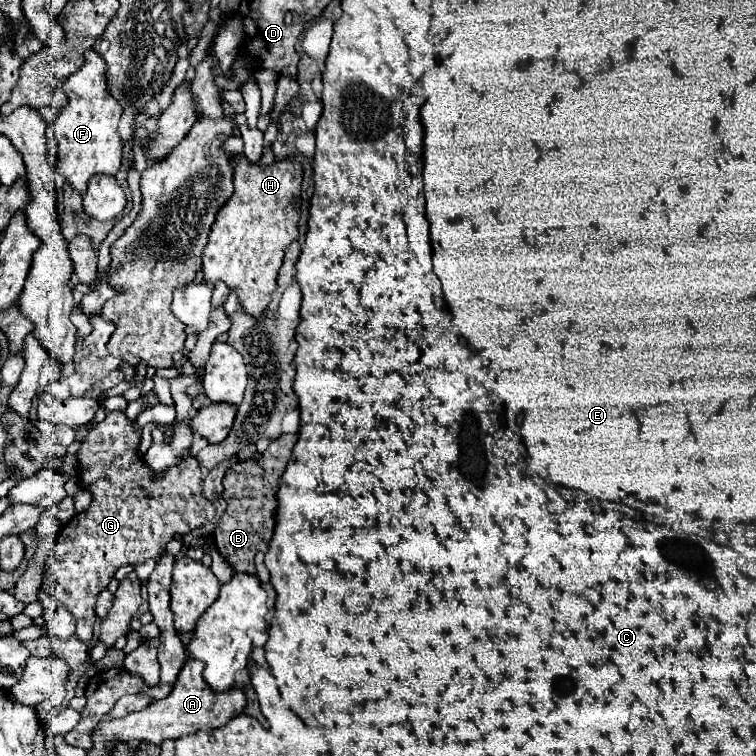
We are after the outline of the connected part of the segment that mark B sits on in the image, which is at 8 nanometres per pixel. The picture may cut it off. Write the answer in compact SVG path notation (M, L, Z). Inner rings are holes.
M283 433L281 437L273 439L263 453L257 453L253 459L233 463L223 477L223 487L225 487L223 499L227 501L227 511L217 523L213 539L217 551L231 565L233 571L255 573L255 563L253 563L255 553L269 549L269 541L275 531L275 511L279 505L277 503L279 479L287 467L287 461L291 459L291 449L295 441L297 435ZM283 451L285 451L285 463L283 463Z

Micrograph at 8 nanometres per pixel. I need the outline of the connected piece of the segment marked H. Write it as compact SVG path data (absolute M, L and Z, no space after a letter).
M243 153L231 155L233 163L233 181L235 191L231 195L231 201L219 209L219 217L215 217L215 225L211 227L209 243L203 249L203 273L205 281L225 281L229 289L233 289L239 295L241 307L249 315L261 315L269 301L271 293L277 287L277 275L283 263L283 249L297 239L297 223L301 217L299 205L301 205L301 179L303 179L303 165L297 163L295 157L287 157L283 161L261 165L251 163Z

